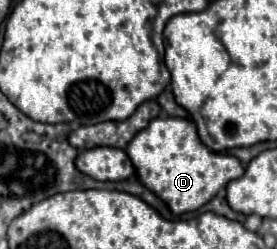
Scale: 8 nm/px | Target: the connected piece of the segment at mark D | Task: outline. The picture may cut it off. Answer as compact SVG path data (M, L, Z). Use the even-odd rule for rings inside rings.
M154 118L126 148L142 184L160 196L174 214L194 212L216 196L230 180L244 174L242 162L232 154L212 152L196 132L196 124L186 118Z

